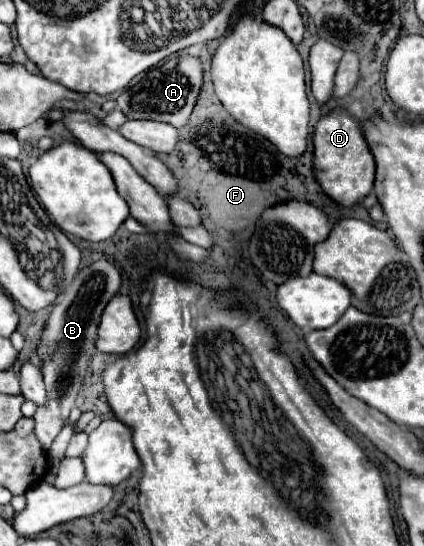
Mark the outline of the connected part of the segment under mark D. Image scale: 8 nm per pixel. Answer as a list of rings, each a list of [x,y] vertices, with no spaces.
[[[333,110],[323,116],[313,134],[313,174],[323,192],[339,206],[353,206],[373,190],[375,160],[369,154],[369,146],[361,134],[361,126],[345,110]]]

